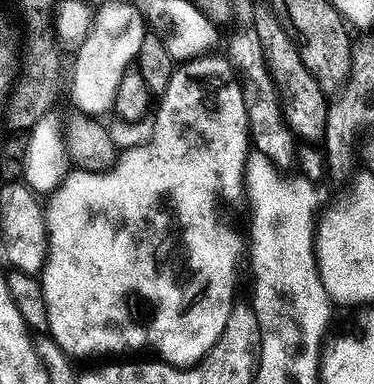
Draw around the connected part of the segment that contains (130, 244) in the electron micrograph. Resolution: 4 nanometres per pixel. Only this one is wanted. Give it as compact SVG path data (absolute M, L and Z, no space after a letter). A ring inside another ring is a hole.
M216 55L197 56L195 60L185 60L179 66L173 67L170 86L166 86L164 95L159 97L155 105L156 121L151 121L150 135L143 144L125 147L119 153L117 167L107 168L104 172L69 171L47 197L44 221L48 227L48 257L44 259L44 267L38 279L46 298L47 335L51 336L69 358L104 356L107 352L136 352L139 348L148 347L157 352L153 353L163 363L175 364L178 368L190 368L199 364L200 359L214 347L226 326L226 318L230 318L232 305L237 299L236 262L240 258L240 236L230 225L220 221L216 199L224 188L224 176L239 177L243 173L250 151L250 133L237 75L223 55Z

